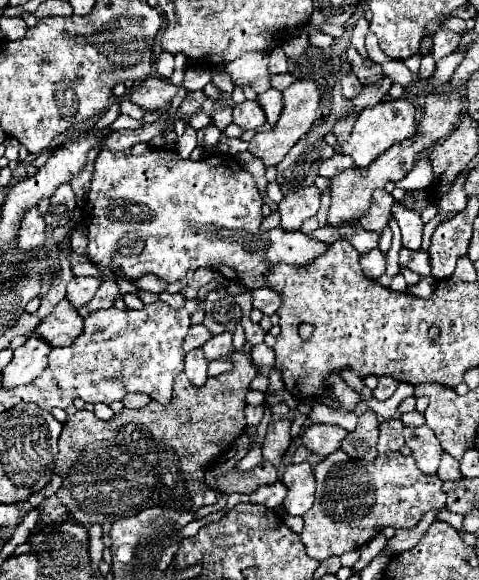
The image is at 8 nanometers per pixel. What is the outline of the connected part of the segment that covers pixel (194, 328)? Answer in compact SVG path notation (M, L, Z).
M191 325L189 333L187 333L185 341L183 341L183 349L185 349L185 353L189 353L191 349L201 347L209 339L211 339L211 333L203 325Z

